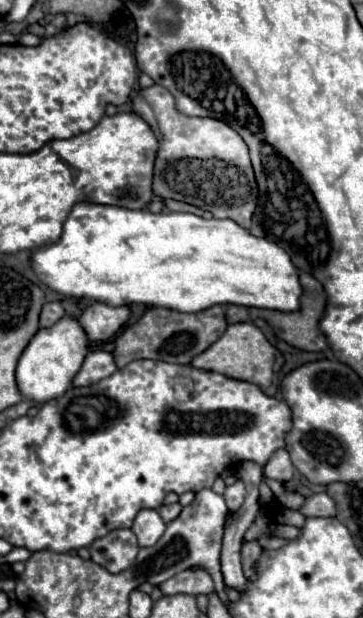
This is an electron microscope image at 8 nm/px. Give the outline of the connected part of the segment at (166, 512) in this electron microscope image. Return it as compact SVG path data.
M173 503L173 505L161 505L157 511L159 511L159 515L163 517L163 521L169 523L169 521L173 521L173 519L181 513L181 505L179 505L179 503Z

